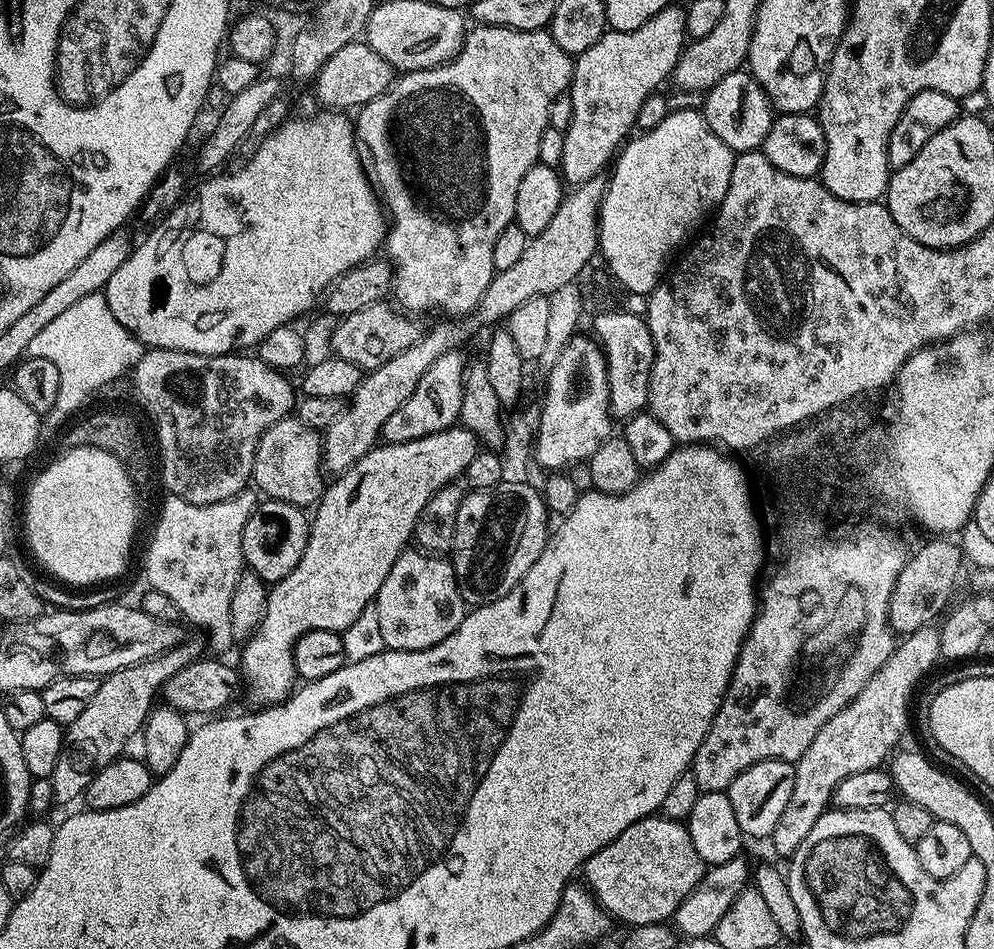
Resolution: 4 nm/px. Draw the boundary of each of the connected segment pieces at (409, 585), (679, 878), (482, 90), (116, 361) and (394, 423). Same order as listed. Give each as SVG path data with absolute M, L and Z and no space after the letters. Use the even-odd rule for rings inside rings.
M409 546L390 566L386 582L378 590L374 601L378 614L378 627L382 629L382 642L385 649L393 652L426 650L438 646L463 622L466 605L456 575L452 569L451 559L440 554L429 554Z
M653 814L622 830L622 834L614 838L614 842L602 846L602 850L598 850L589 860L585 860L582 865L582 880L613 921L621 920L624 926L635 926L671 921L682 898L686 898L686 894L690 894L690 890L698 886L705 871L706 865L702 858L698 858L694 842L690 842L687 827L681 821L668 820L662 815Z
M476 26L473 29L473 32L471 29L465 35L464 45L461 46L456 59L439 64L436 68L423 68L417 72L397 75L393 79L392 87L359 109L357 116L360 117L355 117L354 120L357 141L370 161L371 183L386 205L386 216L390 221L386 237L386 256L394 269L390 292L393 297L396 295L395 303L408 314L428 312L431 308L437 308L442 312L440 314L459 318L473 312L478 306L482 294L486 294L486 286L490 286L496 272L494 242L498 242L498 234L502 234L502 230L506 230L506 226L515 221L514 198L518 198L518 185L522 183L522 174L526 174L526 170L533 168L539 161L538 142L542 142L542 134L550 127L550 106L572 86L573 57L566 50L562 50L558 42L554 42L551 31L542 28L514 30L487 26Z
M95 292L68 307L59 318L50 322L50 326L37 334L27 351L28 356L47 358L58 366L58 402L50 413L51 423L58 426L64 420L64 412L78 411L87 402L88 396L117 379L116 384L121 377L133 371L145 351L145 345L128 332L118 318L114 318L103 294Z
M453 350L442 354L426 374L422 374L418 386L414 386L414 394L386 418L383 439L390 444L405 444L414 442L423 436L438 434L442 430L453 427L460 419L462 398L464 397L464 373L466 360L460 357L459 351Z

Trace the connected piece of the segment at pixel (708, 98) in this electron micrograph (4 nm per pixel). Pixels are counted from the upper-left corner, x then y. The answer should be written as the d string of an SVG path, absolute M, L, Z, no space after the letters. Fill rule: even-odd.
M741 70L726 74L722 82L703 93L702 100L706 126L710 126L710 130L714 130L714 134L718 134L718 138L722 138L722 142L726 142L734 154L754 152L763 145L774 119L774 105L751 72Z

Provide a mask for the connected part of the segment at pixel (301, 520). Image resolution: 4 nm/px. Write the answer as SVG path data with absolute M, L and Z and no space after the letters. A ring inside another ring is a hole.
M265 499L257 503L242 530L242 554L247 571L258 574L258 578L262 578L269 586L286 578L294 570L294 566L302 562L309 527L310 520L305 509L296 508L281 500Z

